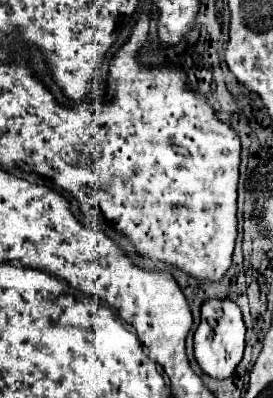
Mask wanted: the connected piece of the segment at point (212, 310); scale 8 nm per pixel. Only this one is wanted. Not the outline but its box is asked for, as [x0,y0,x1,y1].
[194,300,244,380]

